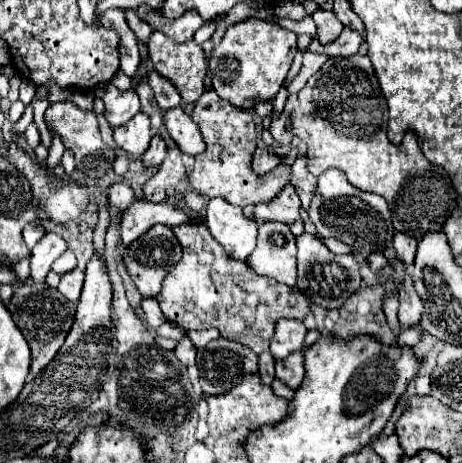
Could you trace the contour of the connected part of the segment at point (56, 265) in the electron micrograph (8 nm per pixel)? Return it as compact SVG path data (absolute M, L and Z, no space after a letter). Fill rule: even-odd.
M67 250L52 264L51 270L62 276L63 274L74 269L76 266L76 256L73 252Z

